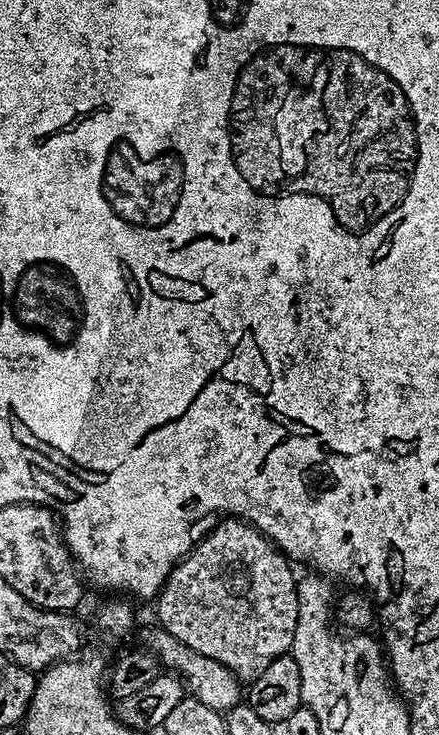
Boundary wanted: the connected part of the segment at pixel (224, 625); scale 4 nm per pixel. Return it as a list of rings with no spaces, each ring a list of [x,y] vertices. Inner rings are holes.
[[[224,518],[221,520],[224,521],[217,526],[216,532],[210,533],[169,576],[167,573],[166,579],[158,592],[158,595],[160,595],[159,627],[163,631],[174,634],[174,638],[178,638],[178,642],[190,646],[190,650],[198,650],[198,654],[222,662],[222,666],[230,669],[241,681],[251,682],[261,676],[262,671],[266,670],[266,666],[270,666],[270,662],[274,662],[274,658],[291,653],[294,642],[294,630],[298,622],[298,610],[300,609],[298,576],[292,573],[291,566],[293,567],[293,565],[290,563],[289,557],[285,556],[259,528],[249,524],[247,520],[239,518]]]

